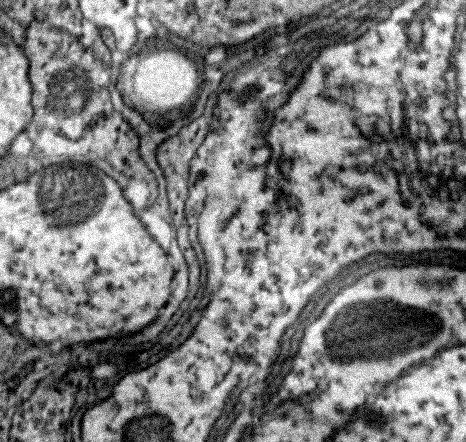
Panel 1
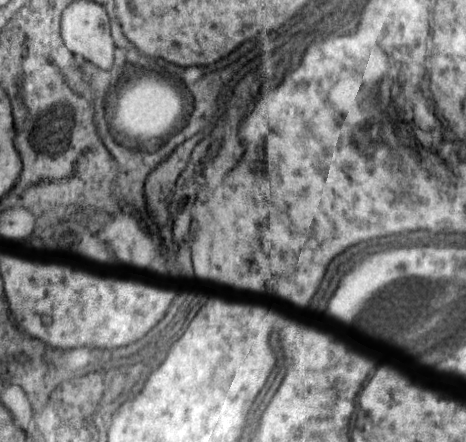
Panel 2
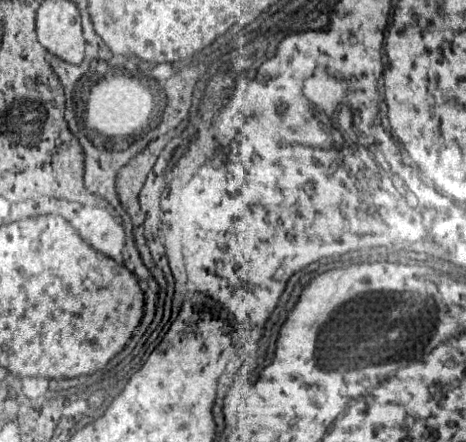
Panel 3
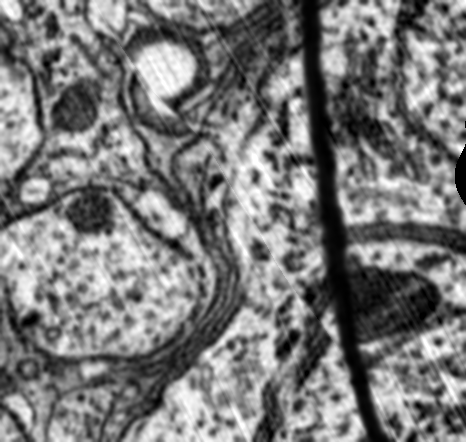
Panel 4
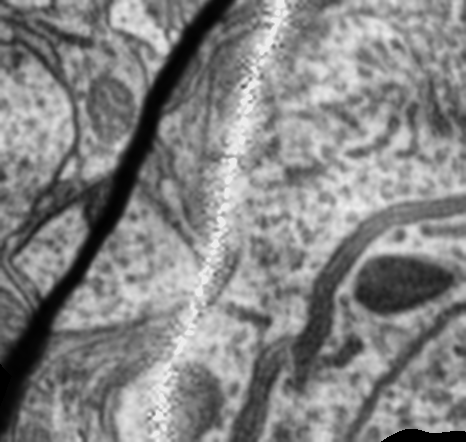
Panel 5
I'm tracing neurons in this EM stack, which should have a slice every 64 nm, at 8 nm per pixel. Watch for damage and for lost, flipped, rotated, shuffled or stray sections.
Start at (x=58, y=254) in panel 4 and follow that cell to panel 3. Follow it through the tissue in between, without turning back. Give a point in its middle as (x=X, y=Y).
(x=37, y=300)

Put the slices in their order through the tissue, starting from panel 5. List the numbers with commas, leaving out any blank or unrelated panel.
5, 1, 4, 2, 3

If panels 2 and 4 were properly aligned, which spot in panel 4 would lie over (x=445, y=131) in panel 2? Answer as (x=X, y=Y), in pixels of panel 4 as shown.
(x=409, y=132)

